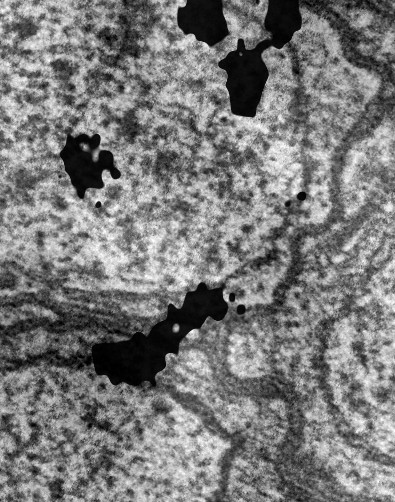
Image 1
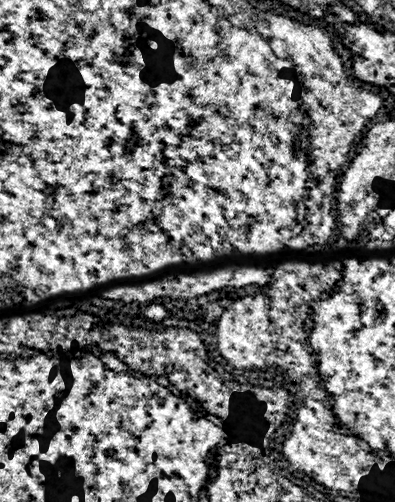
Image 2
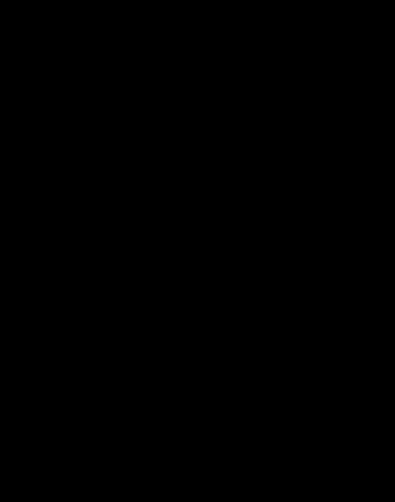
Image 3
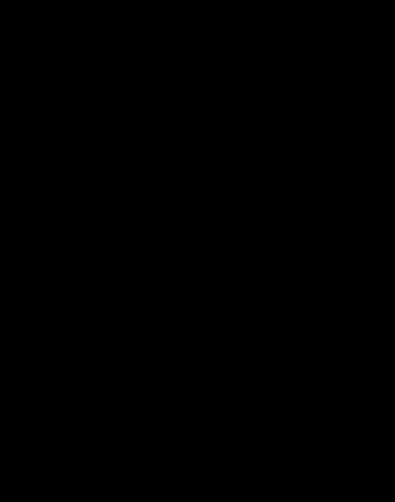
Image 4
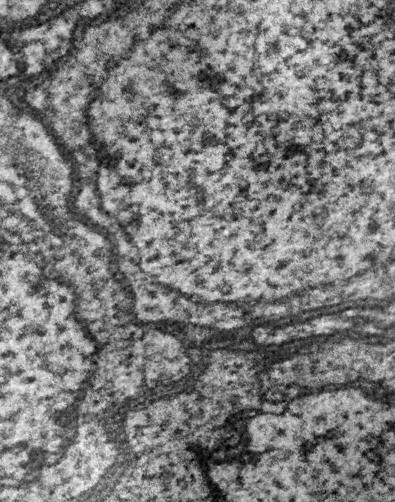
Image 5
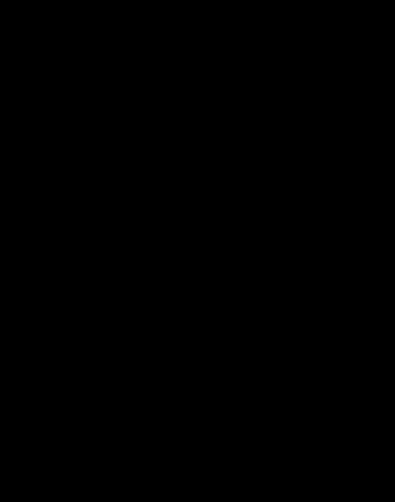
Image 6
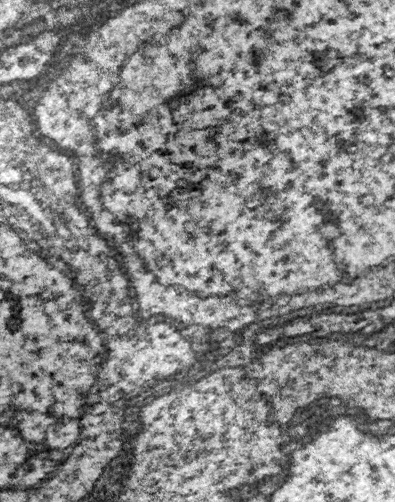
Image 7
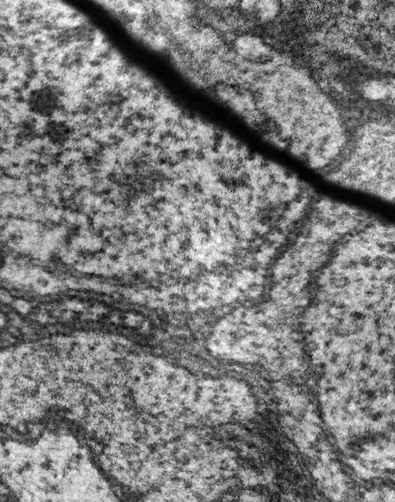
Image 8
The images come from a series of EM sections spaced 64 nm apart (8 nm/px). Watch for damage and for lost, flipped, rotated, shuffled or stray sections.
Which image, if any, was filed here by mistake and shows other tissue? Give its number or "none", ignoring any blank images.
none

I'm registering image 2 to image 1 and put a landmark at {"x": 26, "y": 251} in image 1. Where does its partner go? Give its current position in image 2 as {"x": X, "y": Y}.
{"x": 29, "y": 268}

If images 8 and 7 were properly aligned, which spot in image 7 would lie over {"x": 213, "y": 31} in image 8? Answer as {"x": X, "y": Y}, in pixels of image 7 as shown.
{"x": 164, "y": 1}

